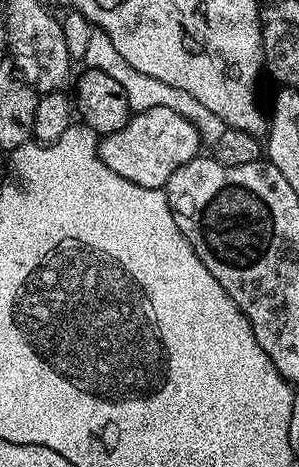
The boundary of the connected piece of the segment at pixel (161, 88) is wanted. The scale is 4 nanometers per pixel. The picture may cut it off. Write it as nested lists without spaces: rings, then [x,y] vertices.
[[[95,29],[92,32],[87,39],[87,48],[83,51],[84,57],[87,58],[86,66],[101,69],[105,73],[109,73],[109,77],[115,78],[121,85],[121,89],[125,89],[125,97],[129,101],[132,112],[173,109],[173,113],[177,113],[182,119],[189,120],[199,128],[200,140],[207,142],[208,139],[208,144],[214,145],[221,138],[225,124],[216,115],[209,113],[209,109],[205,109],[205,105],[201,105],[201,101],[197,101],[197,97],[177,89],[173,85],[165,85],[165,81],[157,81],[157,77],[149,77],[145,73],[133,69],[121,57],[121,53],[117,53],[117,49],[113,49],[113,41],[105,38],[102,30]]]

